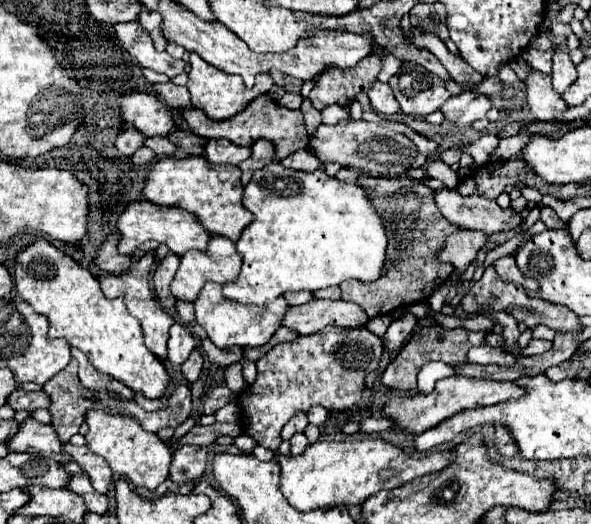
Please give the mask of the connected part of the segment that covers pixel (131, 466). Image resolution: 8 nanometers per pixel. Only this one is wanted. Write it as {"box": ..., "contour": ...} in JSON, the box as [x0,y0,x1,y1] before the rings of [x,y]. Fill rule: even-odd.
{"box":[86,410,172,490],"contour":[[[90,410],[86,414],[86,422],[90,426],[86,434],[88,448],[100,454],[110,464],[114,474],[126,478],[134,486],[146,486],[148,490],[158,488],[168,478],[172,460],[170,448],[156,434],[142,430],[134,416],[110,410]]]}

